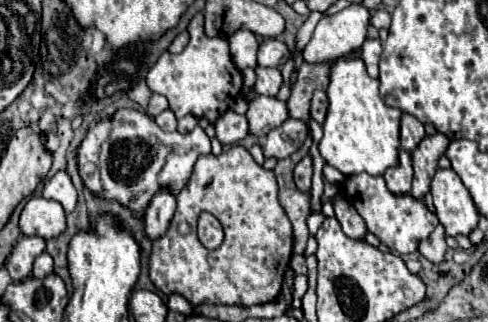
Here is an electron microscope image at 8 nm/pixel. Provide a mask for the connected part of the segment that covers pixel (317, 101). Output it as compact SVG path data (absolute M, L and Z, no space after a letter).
M316 90L312 96L312 106L310 106L310 116L318 122L324 124L326 118L326 92L324 90Z

